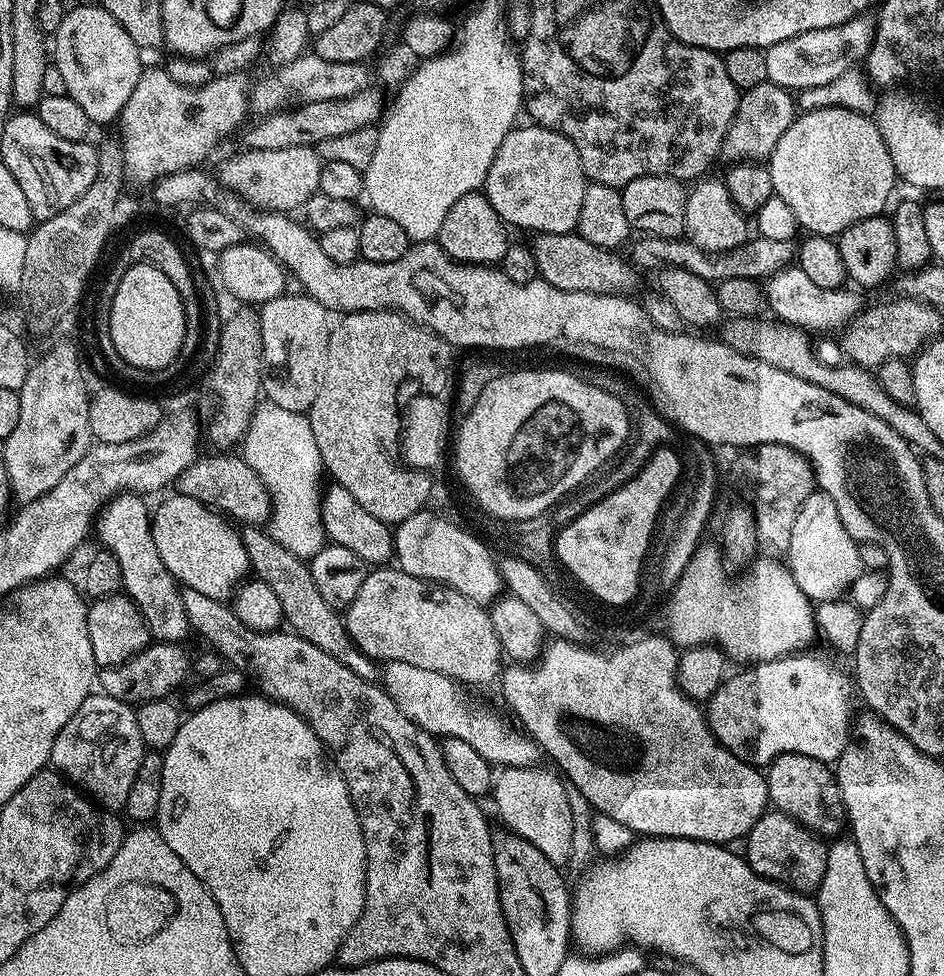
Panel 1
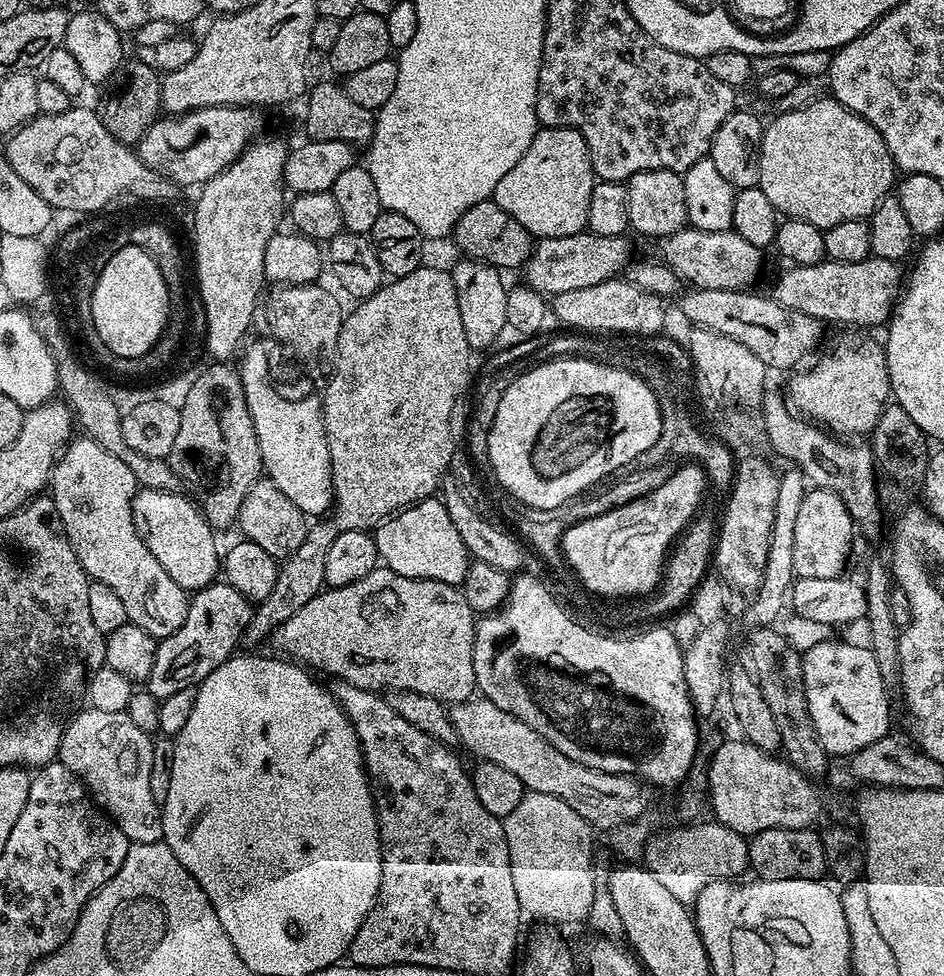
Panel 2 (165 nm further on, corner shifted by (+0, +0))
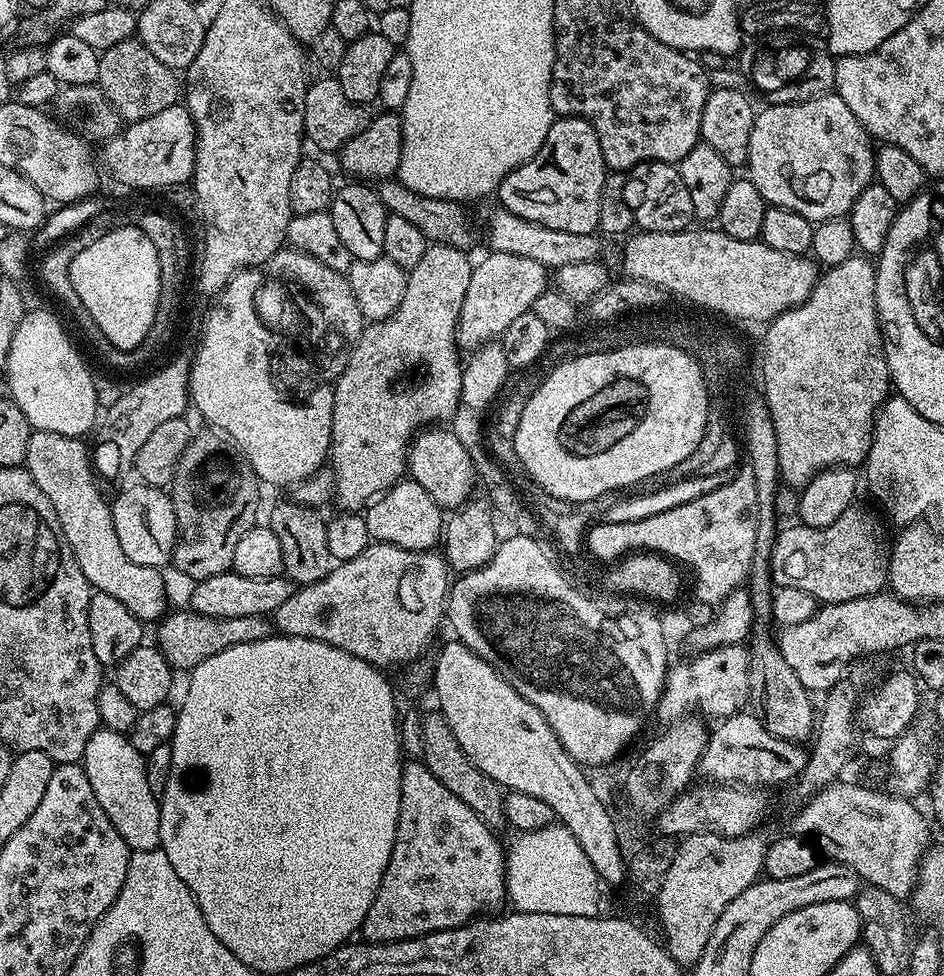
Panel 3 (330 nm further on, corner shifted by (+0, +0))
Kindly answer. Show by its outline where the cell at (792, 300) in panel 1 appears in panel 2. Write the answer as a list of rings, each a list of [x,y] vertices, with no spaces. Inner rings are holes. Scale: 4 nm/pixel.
[[[685,226],[680,232],[663,237],[659,241],[659,259],[680,276],[683,283],[697,288],[718,290],[748,290],[753,287],[756,275],[764,264],[765,253],[758,246],[750,246],[742,234],[731,230],[726,232],[703,232],[691,226]]]

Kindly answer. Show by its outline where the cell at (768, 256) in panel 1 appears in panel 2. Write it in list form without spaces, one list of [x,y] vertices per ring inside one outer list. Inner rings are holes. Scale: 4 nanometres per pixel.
[[[587,230],[569,236],[546,236],[537,239],[522,269],[523,283],[551,298],[568,290],[596,286],[612,277],[619,277],[628,267],[632,256],[628,239],[627,235],[595,236]]]

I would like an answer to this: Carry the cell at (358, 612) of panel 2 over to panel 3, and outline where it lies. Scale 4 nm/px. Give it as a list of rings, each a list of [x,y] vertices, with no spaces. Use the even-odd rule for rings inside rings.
[[[185,610],[185,612],[169,611],[159,621],[156,636],[161,654],[168,659],[173,669],[191,670],[196,668],[206,658],[214,658],[214,654],[222,654],[222,650],[230,650],[230,646],[238,646],[246,642],[258,642],[273,635],[274,628],[265,617],[239,616],[238,618],[218,618],[203,616],[200,612]]]

